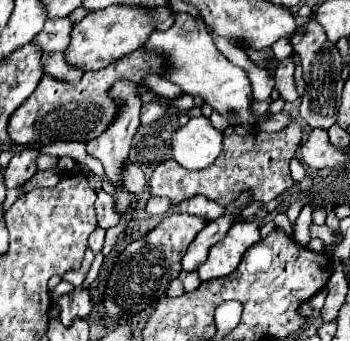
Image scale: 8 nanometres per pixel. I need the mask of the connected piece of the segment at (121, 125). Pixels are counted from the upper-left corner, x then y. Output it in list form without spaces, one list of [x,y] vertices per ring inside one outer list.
[[[116,81],[112,87],[110,87],[110,97],[116,101],[118,105],[118,117],[114,117],[114,121],[110,123],[110,129],[106,129],[106,133],[102,133],[102,137],[96,137],[94,141],[88,141],[86,143],[86,151],[100,159],[102,165],[104,165],[104,171],[108,175],[110,181],[118,183],[120,185],[120,167],[124,165],[126,157],[128,157],[128,151],[130,151],[130,145],[132,145],[132,139],[140,127],[140,107],[142,107],[142,101],[138,99],[138,85],[134,85],[132,81]]]

